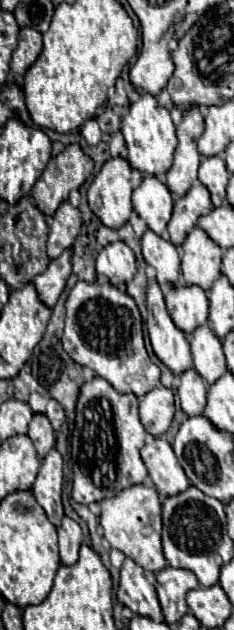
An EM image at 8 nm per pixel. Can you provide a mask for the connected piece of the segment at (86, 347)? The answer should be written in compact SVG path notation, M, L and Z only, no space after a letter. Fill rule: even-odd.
M80 281L74 285L66 299L62 345L74 363L90 367L118 393L134 393L140 397L160 385L160 369L150 361L144 347L140 311L130 295L110 283L90 285Z

